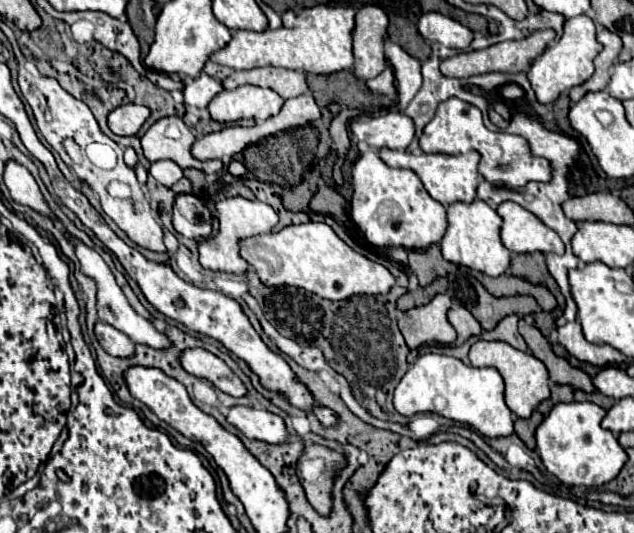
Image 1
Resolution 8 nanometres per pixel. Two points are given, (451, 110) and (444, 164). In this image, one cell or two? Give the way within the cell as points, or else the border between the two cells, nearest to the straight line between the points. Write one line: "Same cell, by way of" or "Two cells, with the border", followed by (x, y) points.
Two cells, with the border (420, 151), (428, 154), (442, 153), (445, 155), (460, 155), (469, 151), (476, 151), (480, 155), (478, 164), (480, 178)

